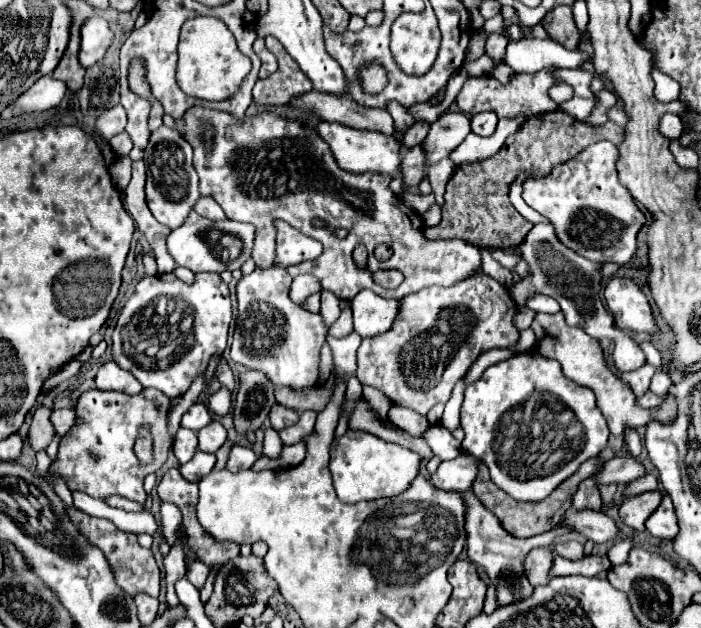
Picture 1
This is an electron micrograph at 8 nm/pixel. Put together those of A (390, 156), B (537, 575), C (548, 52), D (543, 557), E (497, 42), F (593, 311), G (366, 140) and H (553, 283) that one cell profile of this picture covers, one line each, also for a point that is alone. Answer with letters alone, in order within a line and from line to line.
A G
B D
C
E
F H

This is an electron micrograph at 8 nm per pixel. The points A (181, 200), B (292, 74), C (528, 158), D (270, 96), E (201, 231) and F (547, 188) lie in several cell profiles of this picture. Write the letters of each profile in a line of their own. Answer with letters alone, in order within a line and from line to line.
A
B D
C
E
F

